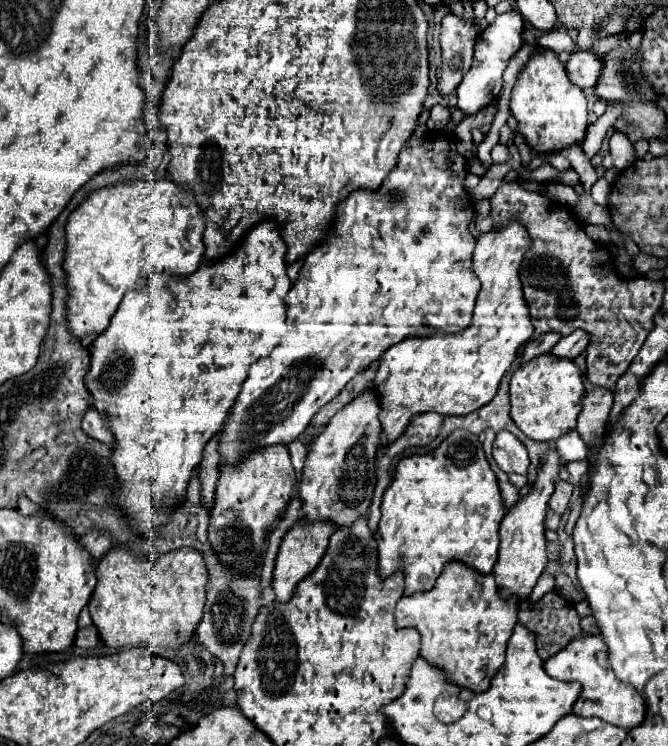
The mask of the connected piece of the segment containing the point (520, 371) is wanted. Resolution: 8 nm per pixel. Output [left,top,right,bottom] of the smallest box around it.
[511,354,583,442]

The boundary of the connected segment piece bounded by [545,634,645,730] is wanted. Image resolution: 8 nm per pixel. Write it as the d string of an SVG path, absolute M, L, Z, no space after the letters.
M581 634L573 638L563 650L559 650L551 660L545 662L545 672L553 678L563 678L563 680L575 680L583 684L583 690L573 704L573 714L577 716L597 716L613 726L619 728L635 728L643 722L645 716L645 700L641 694L631 688L633 684L621 682L615 672L611 670L609 654L607 654L607 644L599 634Z

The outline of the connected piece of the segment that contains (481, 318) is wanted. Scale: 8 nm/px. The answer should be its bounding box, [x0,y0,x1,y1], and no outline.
[373,218,533,444]

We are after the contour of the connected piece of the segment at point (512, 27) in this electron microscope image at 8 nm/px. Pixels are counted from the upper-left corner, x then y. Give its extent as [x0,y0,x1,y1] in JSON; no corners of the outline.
[457,8,523,114]

